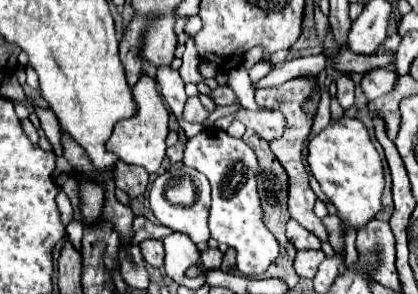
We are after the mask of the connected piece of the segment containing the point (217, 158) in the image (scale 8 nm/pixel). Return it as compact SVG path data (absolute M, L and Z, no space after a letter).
M210 127L188 139L182 163L204 173L212 187L212 209L210 209L210 233L218 243L230 245L238 251L238 269L248 277L262 275L268 265L278 257L278 243L274 235L262 223L260 197L256 187L258 161L254 151L242 141L230 137L218 127Z

